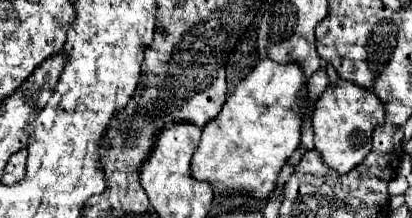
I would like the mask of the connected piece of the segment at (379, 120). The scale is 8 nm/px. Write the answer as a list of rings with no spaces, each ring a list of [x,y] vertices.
[[[340,81],[336,85],[330,85],[316,101],[312,115],[314,147],[320,151],[322,161],[328,167],[336,169],[338,173],[348,173],[364,161],[372,147],[372,133],[378,125],[384,123],[384,119],[384,105],[372,91],[358,87],[350,81]]]

